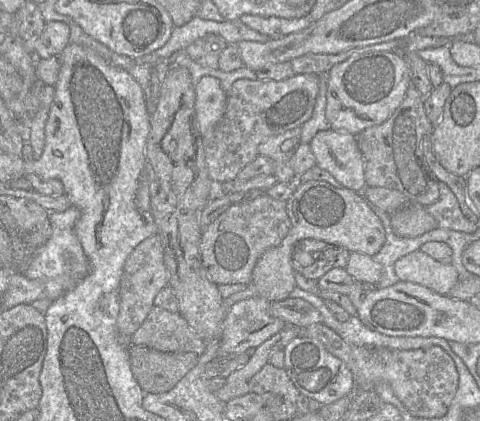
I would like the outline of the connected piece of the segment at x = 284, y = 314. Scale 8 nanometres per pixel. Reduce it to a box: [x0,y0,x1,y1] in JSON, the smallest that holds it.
[270,297,322,327]

